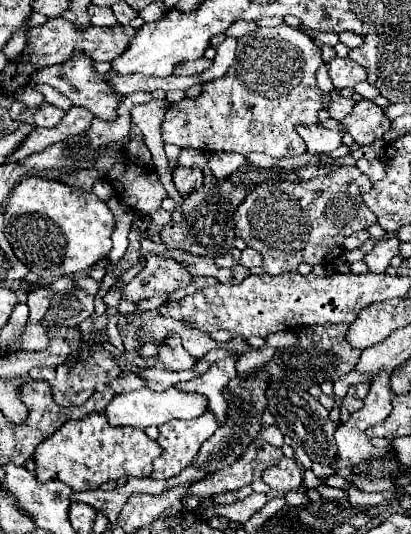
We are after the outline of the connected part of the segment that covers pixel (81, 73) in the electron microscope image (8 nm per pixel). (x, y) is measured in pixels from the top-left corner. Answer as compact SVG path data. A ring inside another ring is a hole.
M76 52L68 62L64 64L58 64L58 66L50 66L46 70L42 70L40 74L36 74L32 78L32 82L44 82L44 84L50 84L52 88L60 90L64 96L68 96L74 106L84 106L88 108L94 116L98 118L104 118L104 120L114 120L116 118L116 106L120 102L120 96L114 94L106 84L104 84L104 78L98 76L98 72L92 68L92 60L88 56L84 56L82 52Z

